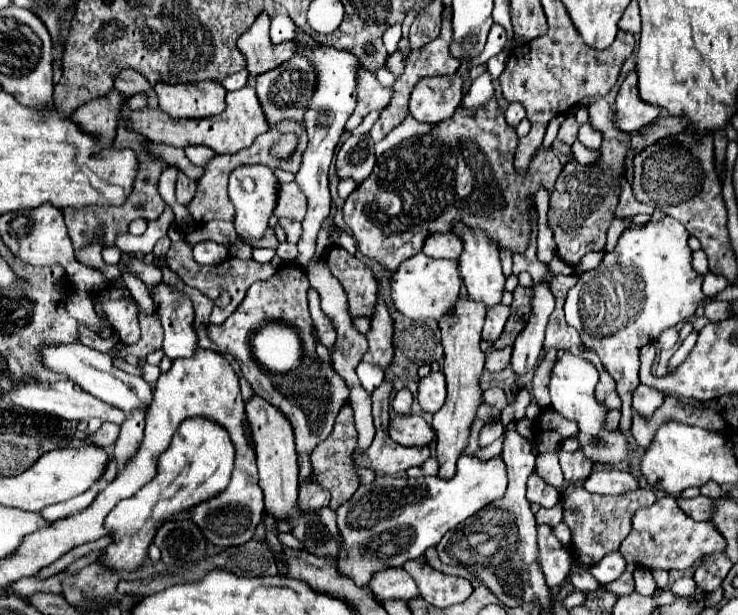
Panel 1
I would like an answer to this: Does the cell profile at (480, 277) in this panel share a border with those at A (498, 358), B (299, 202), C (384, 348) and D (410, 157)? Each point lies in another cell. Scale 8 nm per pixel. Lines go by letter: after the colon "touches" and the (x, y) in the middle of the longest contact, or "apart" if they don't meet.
A: apart
B: apart
C: apart
D: touches (476, 229)

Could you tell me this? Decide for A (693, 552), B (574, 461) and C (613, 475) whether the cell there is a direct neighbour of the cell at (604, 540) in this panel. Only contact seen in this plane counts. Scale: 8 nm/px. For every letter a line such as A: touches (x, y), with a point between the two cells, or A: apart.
A: touches (631, 522)
B: touches (573, 483)
C: touches (607, 494)

